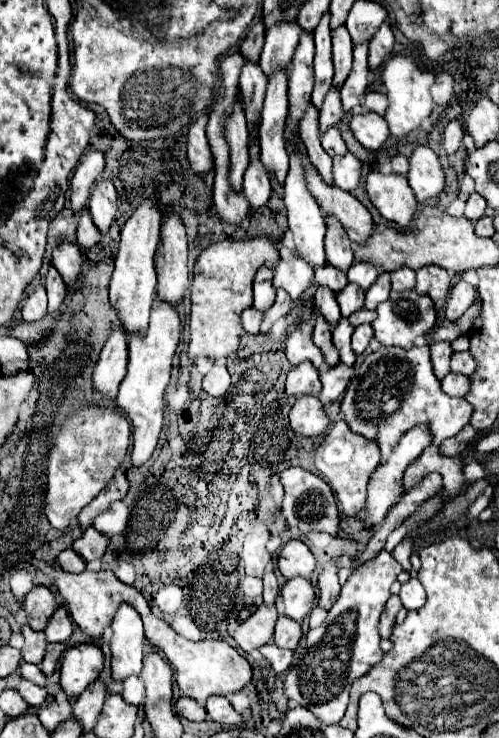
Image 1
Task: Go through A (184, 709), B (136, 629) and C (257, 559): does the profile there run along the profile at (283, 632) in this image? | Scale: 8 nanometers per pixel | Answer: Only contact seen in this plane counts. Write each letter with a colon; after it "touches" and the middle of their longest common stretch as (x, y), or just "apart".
A: apart
B: apart
C: apart

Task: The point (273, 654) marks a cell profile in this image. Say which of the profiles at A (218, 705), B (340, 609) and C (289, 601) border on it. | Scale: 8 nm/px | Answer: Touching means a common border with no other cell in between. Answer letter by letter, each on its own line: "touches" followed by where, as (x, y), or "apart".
A: apart
B: touches (288, 668)
C: apart

